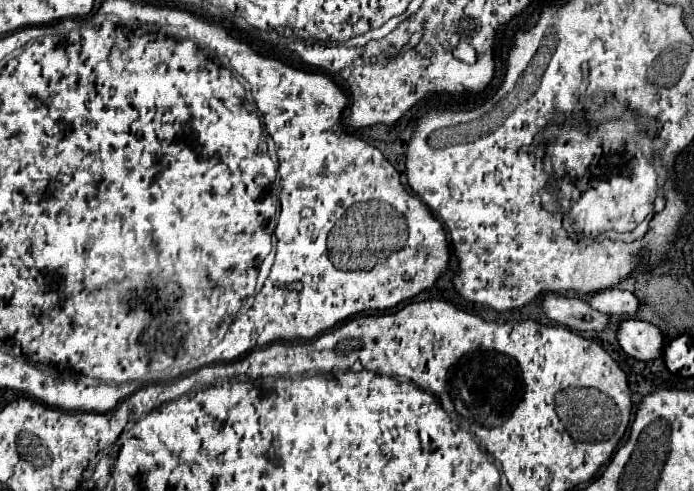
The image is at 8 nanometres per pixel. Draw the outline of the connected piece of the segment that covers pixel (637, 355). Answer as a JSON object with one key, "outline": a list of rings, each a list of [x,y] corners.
{"outline":[[[639,319],[621,321],[617,329],[617,341],[629,357],[639,361],[659,359],[663,353],[663,335],[655,325],[647,321]]]}

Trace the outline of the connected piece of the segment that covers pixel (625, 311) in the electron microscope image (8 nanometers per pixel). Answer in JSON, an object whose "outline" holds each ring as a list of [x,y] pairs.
{"outline":[[[605,289],[601,293],[595,293],[587,299],[587,305],[593,305],[595,311],[607,313],[607,315],[629,315],[635,313],[639,307],[639,299],[621,289]]]}

